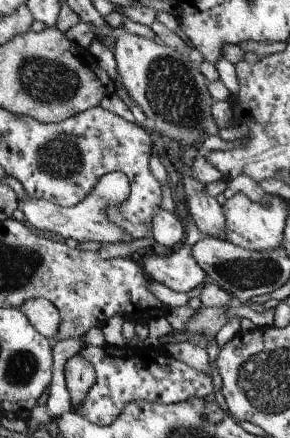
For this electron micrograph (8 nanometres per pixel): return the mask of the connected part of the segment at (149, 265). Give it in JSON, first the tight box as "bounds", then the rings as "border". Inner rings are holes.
{"bounds":[136,243,207,293],"border":[[[186,243],[179,244],[169,256],[158,256],[151,250],[147,250],[137,255],[136,258],[147,278],[178,293],[187,293],[196,286],[200,286],[207,279],[205,271],[197,264],[192,255],[192,246]]]}

